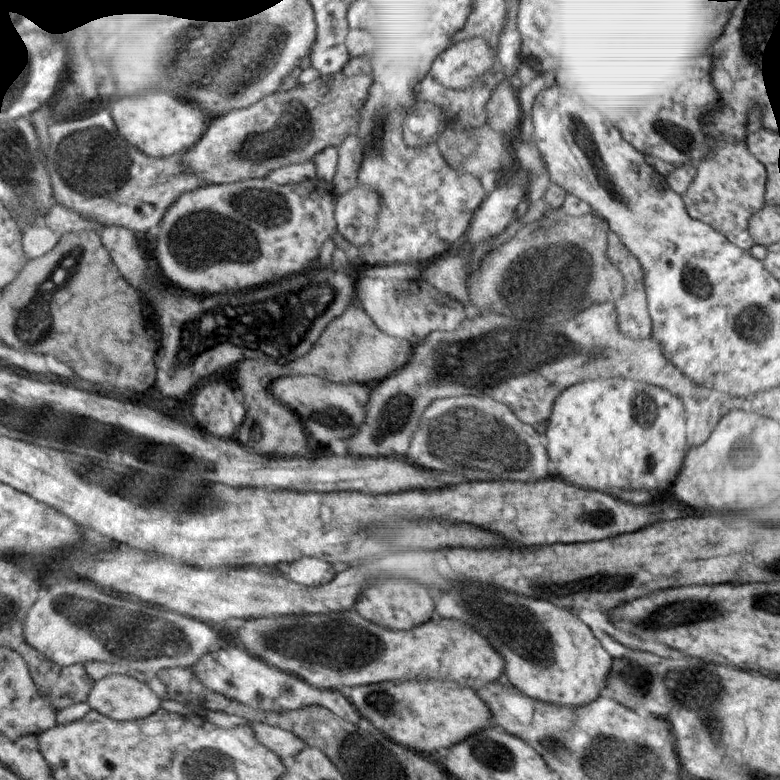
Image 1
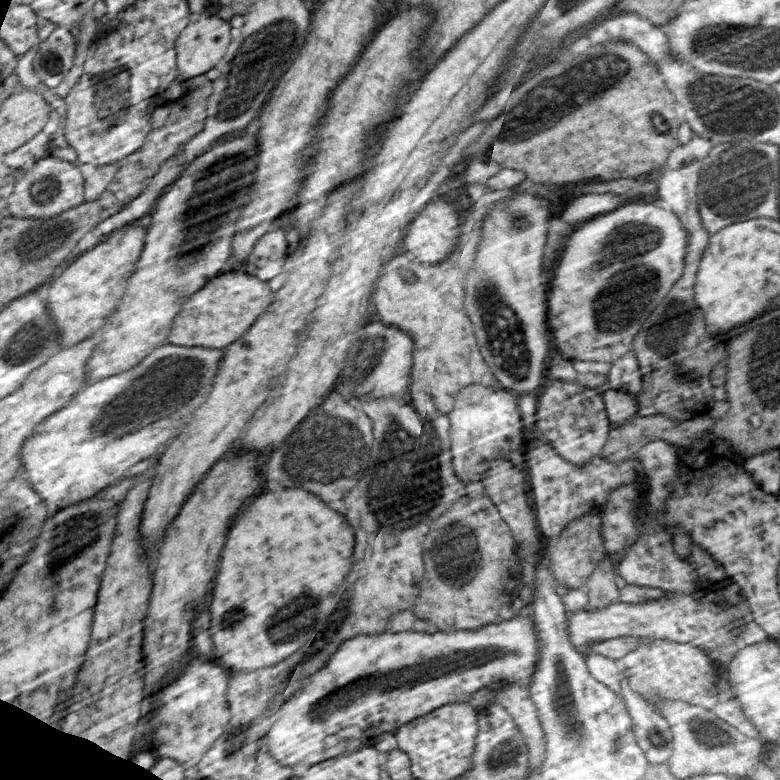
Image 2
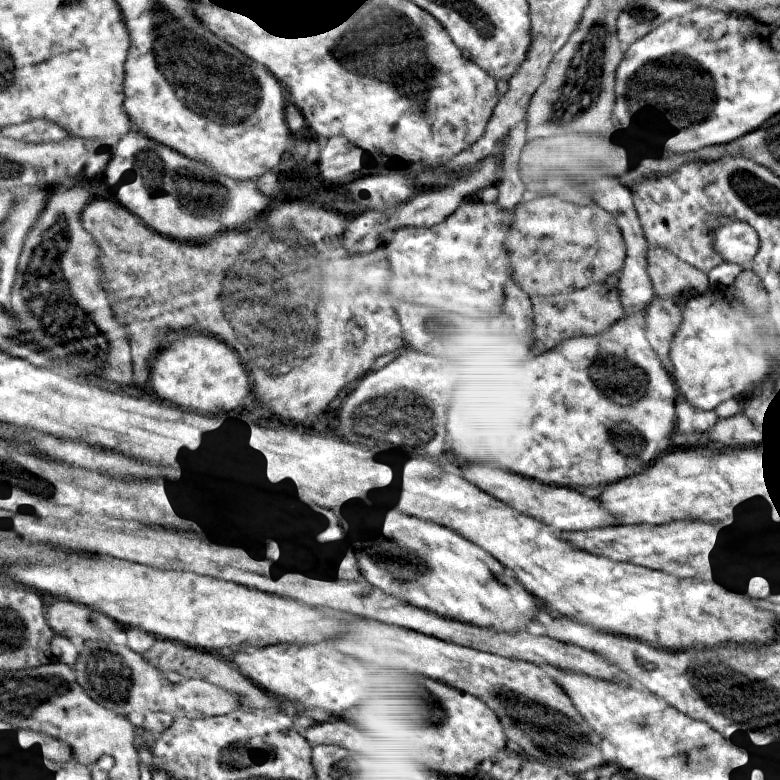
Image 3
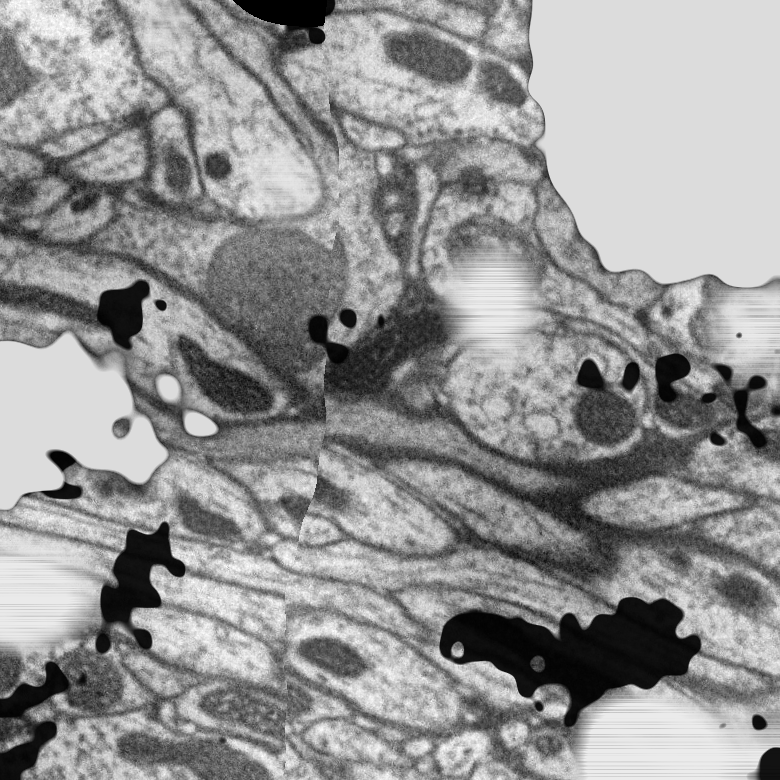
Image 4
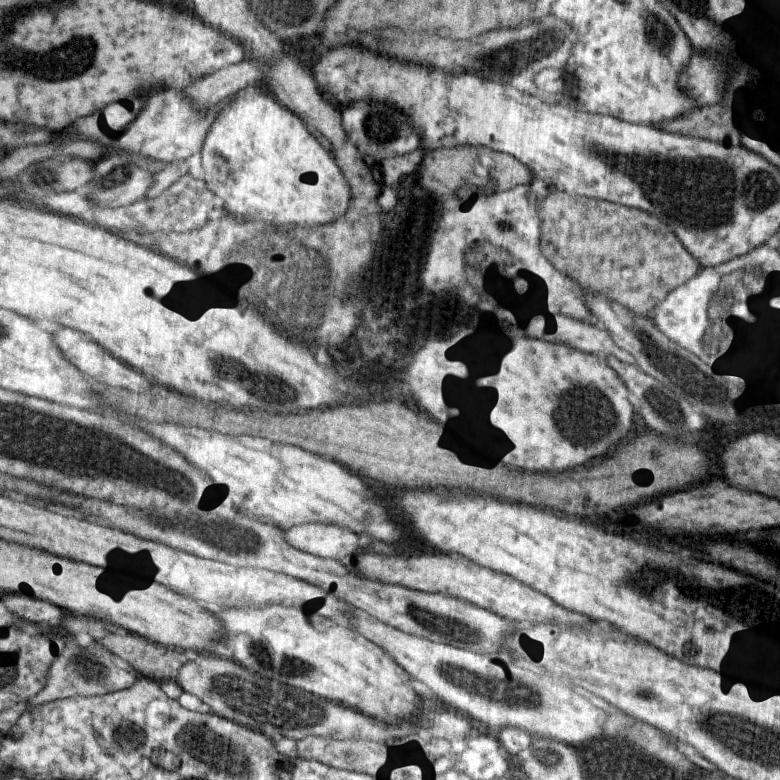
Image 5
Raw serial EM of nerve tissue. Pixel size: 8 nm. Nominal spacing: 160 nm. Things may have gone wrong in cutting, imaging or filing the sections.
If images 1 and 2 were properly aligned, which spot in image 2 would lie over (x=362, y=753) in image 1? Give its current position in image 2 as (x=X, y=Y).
(x=61, y=239)

